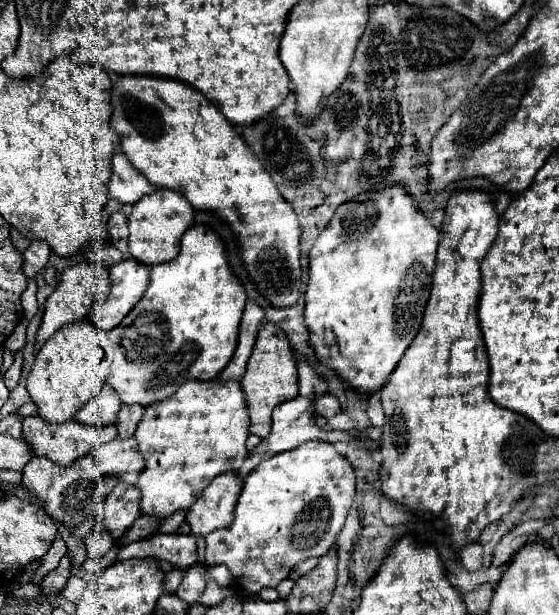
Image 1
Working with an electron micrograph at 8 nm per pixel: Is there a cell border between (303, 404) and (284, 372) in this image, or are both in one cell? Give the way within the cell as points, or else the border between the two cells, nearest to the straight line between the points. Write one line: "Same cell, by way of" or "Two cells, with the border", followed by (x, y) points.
Two cells, with the border (266, 438), (271, 431), (271, 416), (273, 410), (277, 408), (279, 404), (285, 403), (286, 401), (294, 400), (298, 396), (298, 357)

